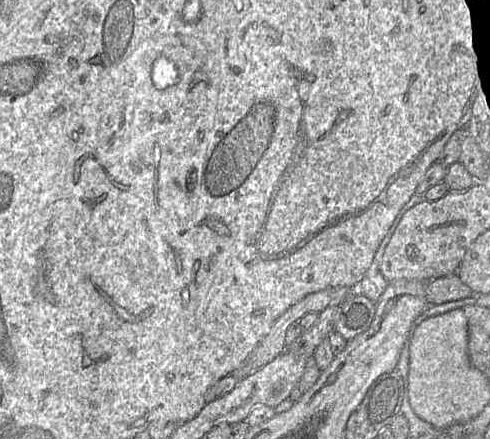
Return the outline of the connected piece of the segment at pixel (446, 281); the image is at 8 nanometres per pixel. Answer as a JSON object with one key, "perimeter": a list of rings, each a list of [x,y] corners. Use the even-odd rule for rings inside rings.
{"perimeter":[[[457,273],[433,279],[426,287],[426,297],[431,305],[471,298],[473,293]]]}

